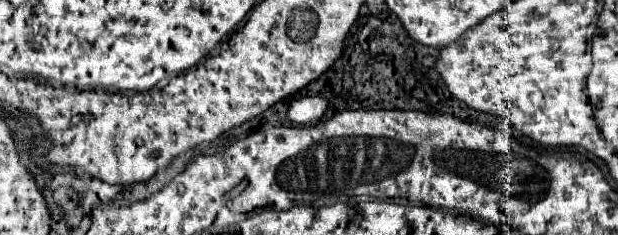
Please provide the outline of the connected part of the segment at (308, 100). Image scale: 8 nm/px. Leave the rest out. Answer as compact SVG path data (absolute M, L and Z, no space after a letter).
M317 95L317 97L301 97L301 99L291 103L287 115L289 115L289 119L293 123L307 125L307 123L319 121L325 115L327 107L329 107L329 101L325 97L321 97L321 95Z

